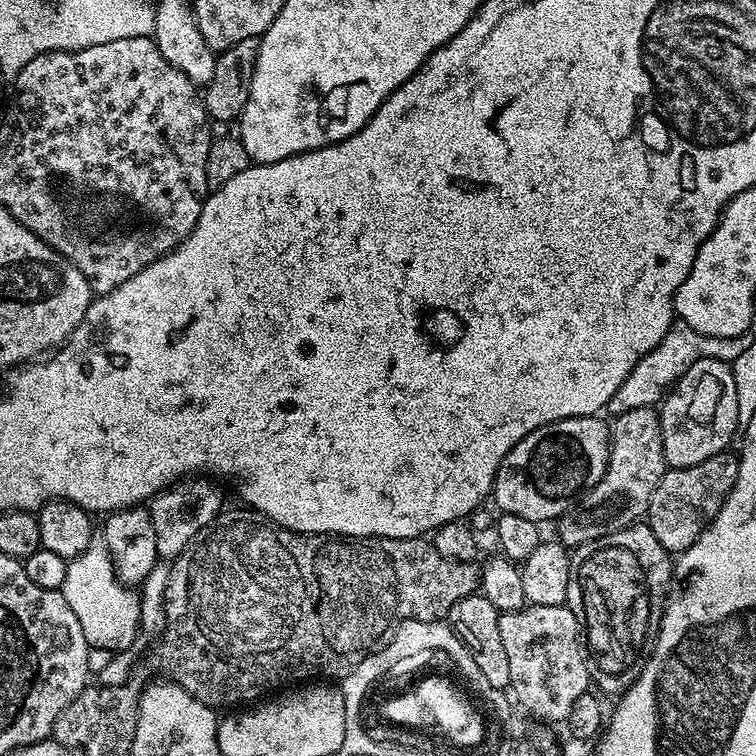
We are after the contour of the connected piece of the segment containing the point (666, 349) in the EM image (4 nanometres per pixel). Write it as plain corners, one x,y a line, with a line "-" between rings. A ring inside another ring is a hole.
682,319
673,321
668,332
663,336
662,342
652,351
648,351
634,366
634,370
627,375
626,381
622,382
622,386
615,391
614,397
607,404
605,411
611,417
621,416
629,413
630,410
655,407
665,396
666,391
671,389
677,380
680,380
682,374
686,372
694,364
694,362
702,360
716,360
731,364
734,359
738,358
752,342
749,335
735,336
734,338
710,338
708,335
698,334
692,327

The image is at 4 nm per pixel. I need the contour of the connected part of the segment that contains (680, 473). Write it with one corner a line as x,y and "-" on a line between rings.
725,450
719,456
706,458
698,466
668,468
663,478
654,486
650,506
646,513
646,523
658,538
658,542
669,554
679,554
692,545
699,532
708,527
708,521
715,516
721,504
734,486
738,474
739,459

